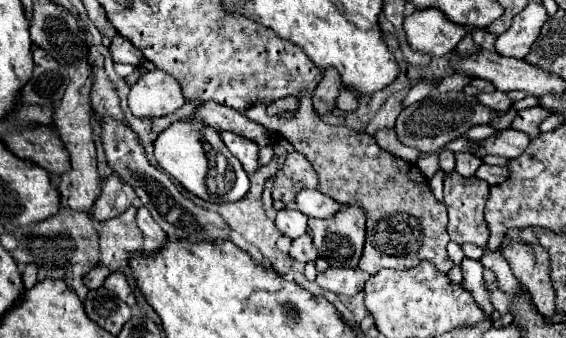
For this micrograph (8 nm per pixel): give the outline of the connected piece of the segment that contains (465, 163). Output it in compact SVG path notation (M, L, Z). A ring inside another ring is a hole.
M458 152L456 154L456 172L460 174L460 176L474 176L474 172L476 172L476 168L482 164L482 160L478 158L478 156L472 156L470 152Z

